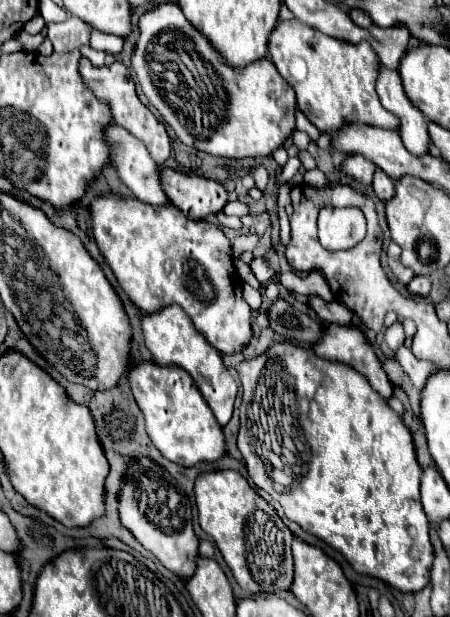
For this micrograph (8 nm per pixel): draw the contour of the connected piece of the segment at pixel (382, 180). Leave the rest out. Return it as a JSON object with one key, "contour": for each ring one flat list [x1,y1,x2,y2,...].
{"contour":[[377,169,375,177,373,177,373,189,381,201,389,201,393,197,393,191,395,191,395,181,385,171]]}

